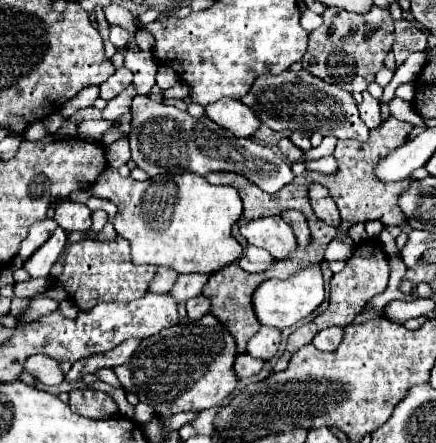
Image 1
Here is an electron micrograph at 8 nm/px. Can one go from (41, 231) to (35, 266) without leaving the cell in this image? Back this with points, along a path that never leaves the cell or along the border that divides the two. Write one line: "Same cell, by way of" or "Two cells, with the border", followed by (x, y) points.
Two cells, with the border (24, 261), (28, 260), (38, 248), (41, 248), (52, 237), (57, 227)

